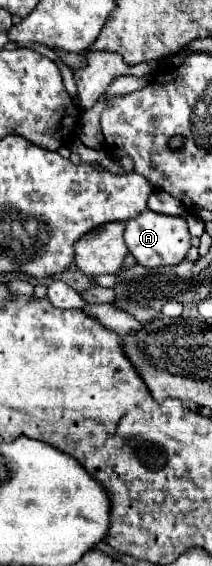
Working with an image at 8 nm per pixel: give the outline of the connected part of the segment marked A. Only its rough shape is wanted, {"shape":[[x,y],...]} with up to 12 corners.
{"shape":[[144,210],[124,240],[146,268],[176,266],[190,250],[184,216]]}

